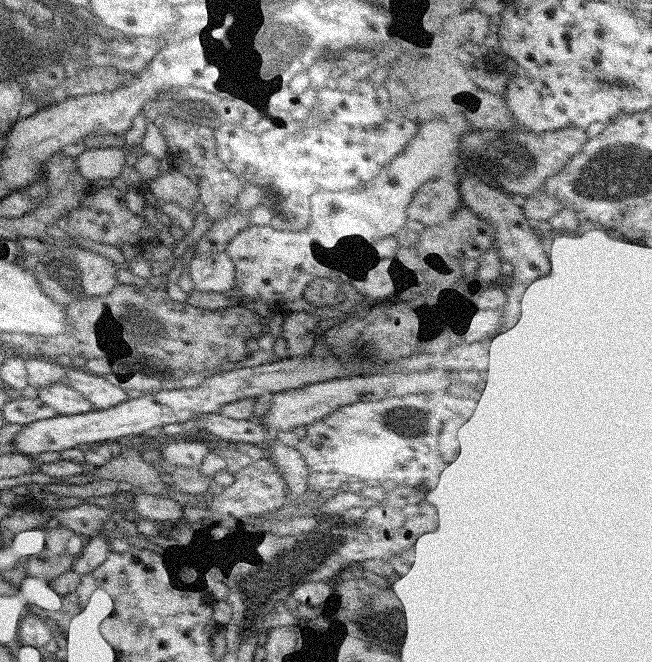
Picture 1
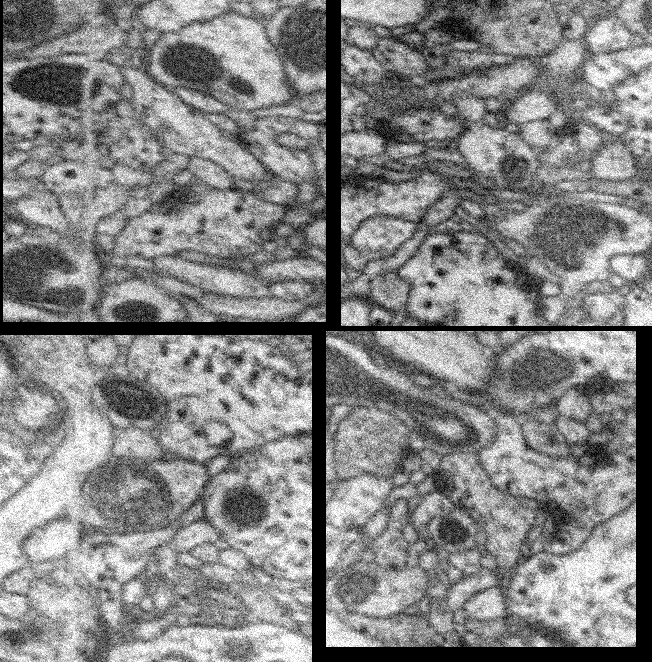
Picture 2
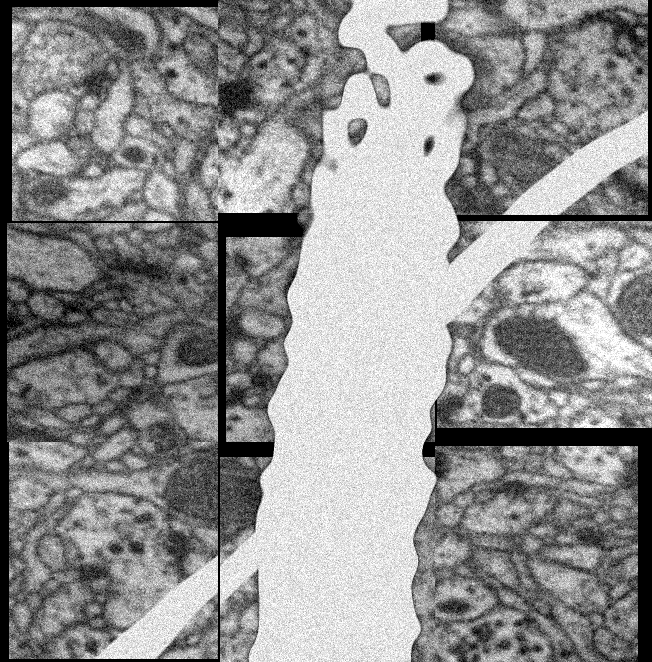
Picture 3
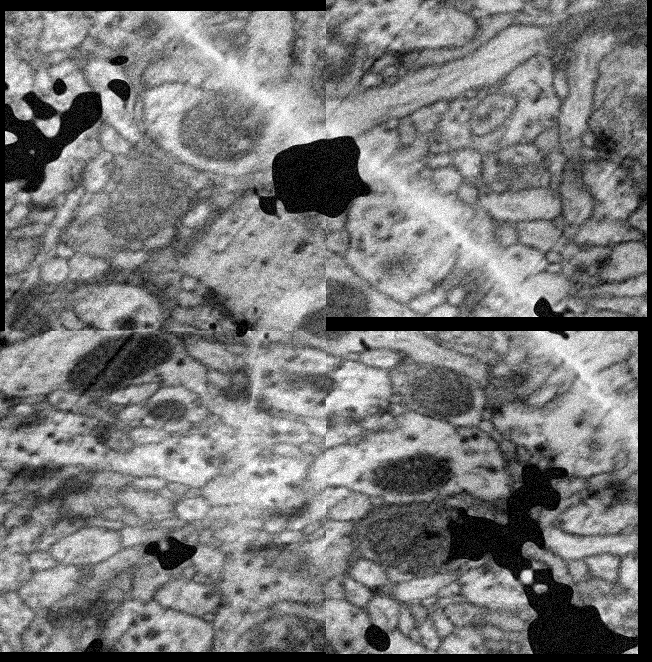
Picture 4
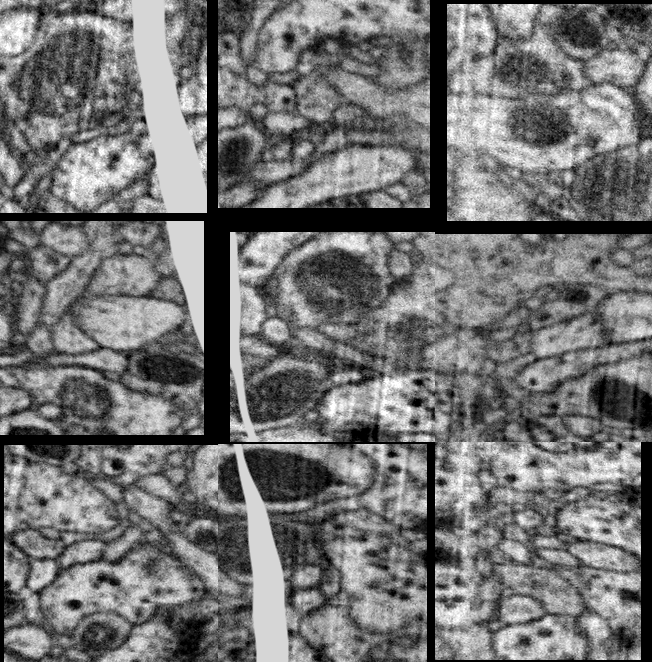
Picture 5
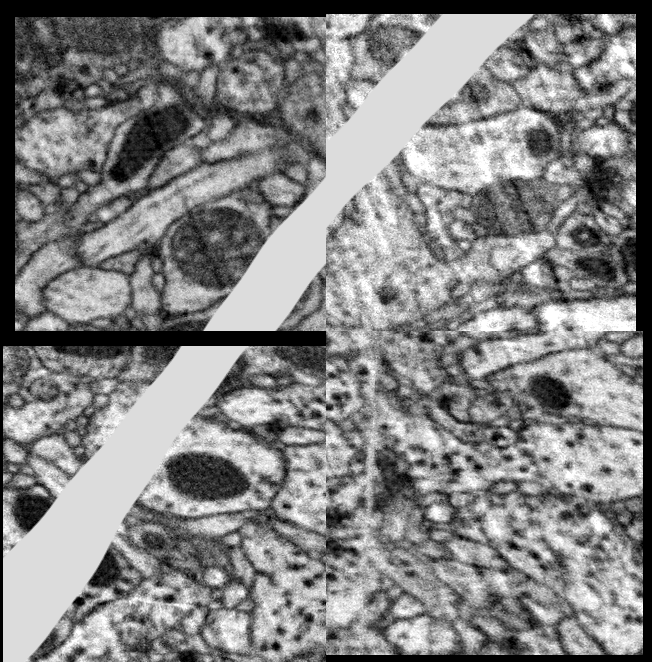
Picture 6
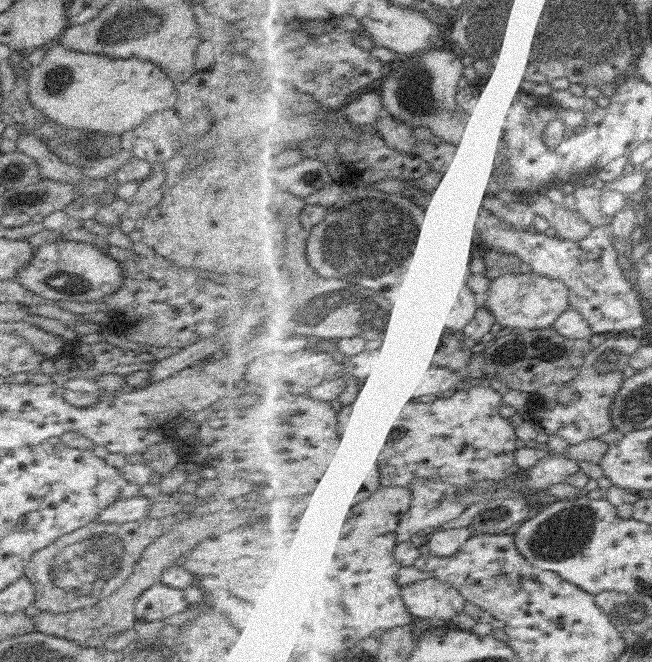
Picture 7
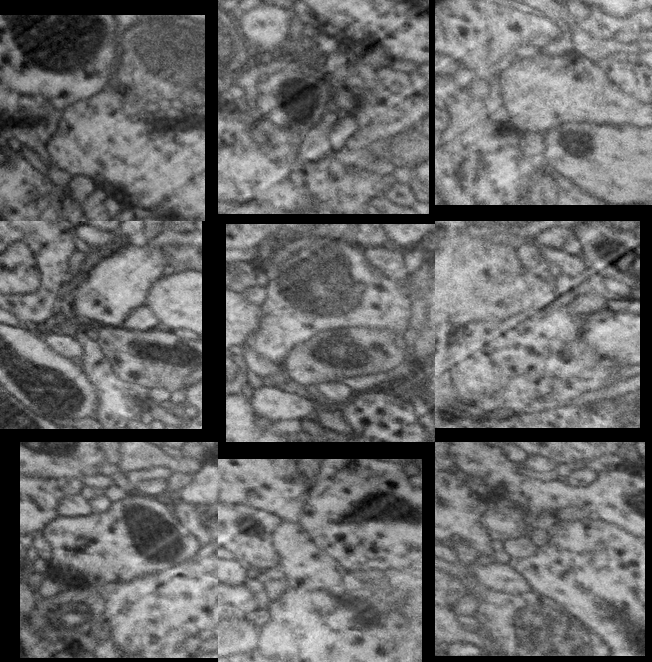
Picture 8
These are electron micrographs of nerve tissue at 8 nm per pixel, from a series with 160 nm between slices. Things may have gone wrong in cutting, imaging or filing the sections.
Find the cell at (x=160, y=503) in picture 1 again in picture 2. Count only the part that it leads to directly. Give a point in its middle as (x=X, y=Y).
(x=347, y=207)

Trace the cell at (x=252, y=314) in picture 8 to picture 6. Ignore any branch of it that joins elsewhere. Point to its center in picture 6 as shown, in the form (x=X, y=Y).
(x=79, y=295)

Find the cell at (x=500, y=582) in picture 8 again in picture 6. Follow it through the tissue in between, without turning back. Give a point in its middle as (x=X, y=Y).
(x=476, y=553)

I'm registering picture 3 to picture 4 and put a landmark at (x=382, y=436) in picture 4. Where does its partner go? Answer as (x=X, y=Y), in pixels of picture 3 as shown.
(x=258, y=406)

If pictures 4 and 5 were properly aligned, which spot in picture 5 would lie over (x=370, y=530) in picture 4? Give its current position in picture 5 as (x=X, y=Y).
(x=320, y=534)

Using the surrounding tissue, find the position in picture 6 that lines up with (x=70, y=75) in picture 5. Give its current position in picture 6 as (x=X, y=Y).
(x=33, y=48)

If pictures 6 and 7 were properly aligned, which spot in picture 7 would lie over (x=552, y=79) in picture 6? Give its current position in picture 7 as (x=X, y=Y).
(x=54, y=15)

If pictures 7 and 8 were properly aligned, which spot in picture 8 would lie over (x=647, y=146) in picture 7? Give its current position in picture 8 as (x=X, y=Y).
(x=70, y=162)

